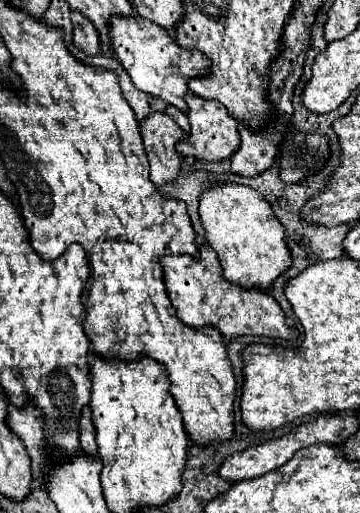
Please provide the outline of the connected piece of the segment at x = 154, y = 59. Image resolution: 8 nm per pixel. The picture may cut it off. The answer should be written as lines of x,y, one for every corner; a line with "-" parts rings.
136,16
128,20
112,20
112,46
116,60
130,74
138,90
156,96
188,114
188,106
184,100
184,96
188,94
188,80
210,74
210,60
204,58
204,54
180,48
168,34
168,30

